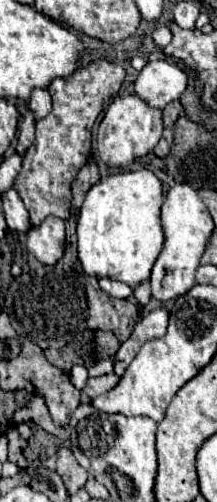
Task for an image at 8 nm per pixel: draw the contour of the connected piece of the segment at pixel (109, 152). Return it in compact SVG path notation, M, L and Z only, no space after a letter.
M137 95L117 97L105 111L105 117L99 125L97 147L101 159L111 167L125 167L137 157L147 155L161 139L163 133L163 111L151 107L145 99Z

